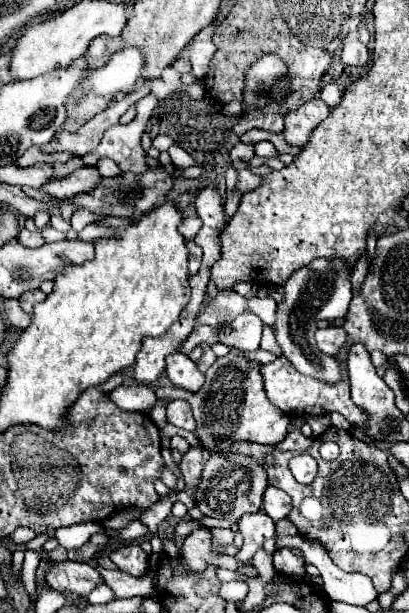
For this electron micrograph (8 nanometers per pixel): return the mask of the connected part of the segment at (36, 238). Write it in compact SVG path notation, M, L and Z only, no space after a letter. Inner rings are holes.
M21 228L21 232L19 232L17 240L19 240L21 244L25 244L27 248L37 248L37 246L41 246L41 244L43 244L41 232L29 232L27 228Z

